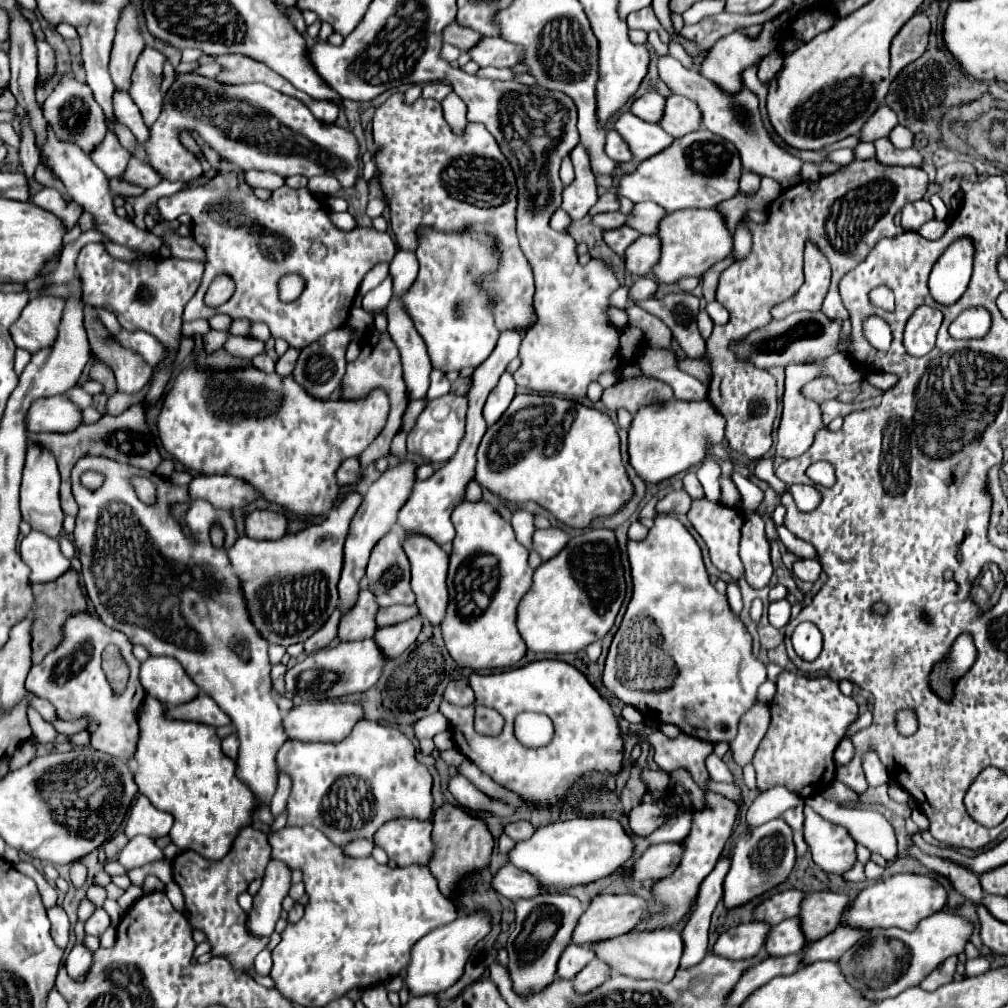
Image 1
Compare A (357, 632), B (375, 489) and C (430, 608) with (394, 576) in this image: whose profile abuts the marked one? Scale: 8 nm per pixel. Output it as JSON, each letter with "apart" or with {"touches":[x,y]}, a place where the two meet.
{"A":{"touches":[373,596]},"B":{"touches":[372,548]},"C":{"touches":[410,570]}}

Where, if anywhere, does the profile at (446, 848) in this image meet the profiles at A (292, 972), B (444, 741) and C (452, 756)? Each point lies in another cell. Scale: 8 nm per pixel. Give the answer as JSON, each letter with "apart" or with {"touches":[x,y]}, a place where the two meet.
{"A":{"touches":[438,884]},"B":"apart","C":"apart"}

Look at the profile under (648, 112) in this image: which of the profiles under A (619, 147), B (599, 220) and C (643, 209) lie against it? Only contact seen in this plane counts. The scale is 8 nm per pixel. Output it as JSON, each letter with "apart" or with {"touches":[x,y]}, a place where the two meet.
{"A":"apart","B":"apart","C":"apart"}

